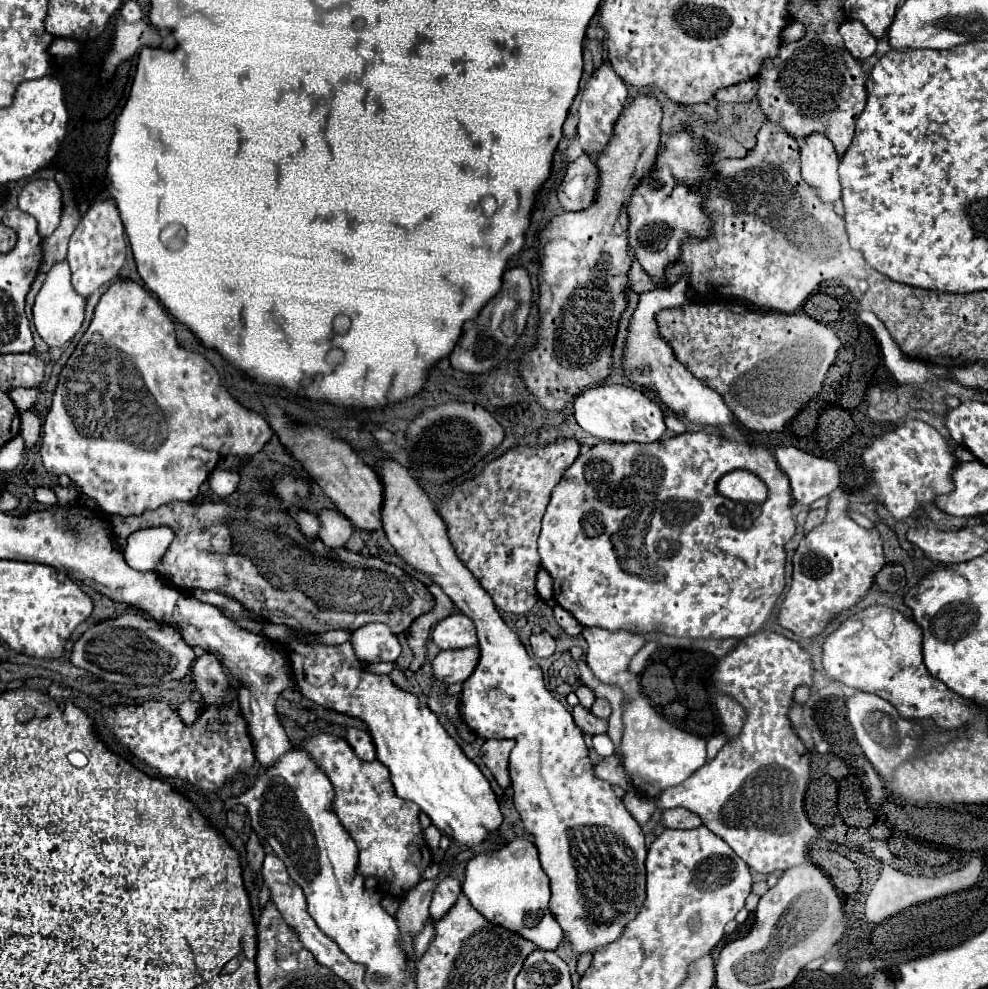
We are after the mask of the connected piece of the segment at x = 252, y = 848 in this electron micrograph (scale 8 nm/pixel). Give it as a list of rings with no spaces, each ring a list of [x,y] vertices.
[[[253,829],[251,830],[249,840],[246,845],[246,851],[248,865],[257,876],[257,872],[259,872],[262,867],[265,852],[258,840],[256,832],[254,832]]]

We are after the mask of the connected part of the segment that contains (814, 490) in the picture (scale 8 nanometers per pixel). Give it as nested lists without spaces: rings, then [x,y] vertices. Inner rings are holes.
[[[794,446],[776,450],[776,460],[786,472],[796,502],[810,506],[822,496],[828,496],[840,484],[840,470],[826,458],[812,456]]]

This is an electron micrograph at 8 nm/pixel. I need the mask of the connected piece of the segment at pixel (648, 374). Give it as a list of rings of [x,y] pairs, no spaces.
[[[678,280],[668,288],[656,288],[640,294],[638,306],[630,318],[630,330],[622,350],[622,372],[632,384],[640,388],[648,388],[668,408],[682,410],[684,412],[682,416],[686,422],[696,426],[724,426],[724,424],[730,424],[734,416],[730,408],[724,404],[722,396],[712,388],[704,386],[698,378],[694,378],[692,372],[682,362],[676,360],[672,346],[668,346],[668,342],[658,332],[656,314],[666,308],[684,306],[688,302],[686,290],[688,290],[686,280]]]

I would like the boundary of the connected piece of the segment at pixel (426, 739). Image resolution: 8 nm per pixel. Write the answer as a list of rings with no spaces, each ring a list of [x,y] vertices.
[[[264,624],[264,634],[288,646],[296,686],[306,698],[368,724],[378,760],[388,766],[396,794],[416,802],[442,834],[460,846],[476,846],[486,842],[490,834],[500,828],[504,818],[488,778],[466,758],[436,714],[420,704],[416,696],[396,688],[388,676],[364,672],[362,662],[348,642],[342,646],[304,644],[282,624]]]

